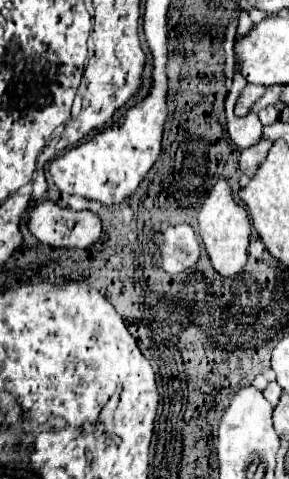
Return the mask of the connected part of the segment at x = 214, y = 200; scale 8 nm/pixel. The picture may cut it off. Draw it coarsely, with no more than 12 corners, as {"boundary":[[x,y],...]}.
{"boundary":[[220,178],[198,214],[212,266],[238,274],[250,218]]}

